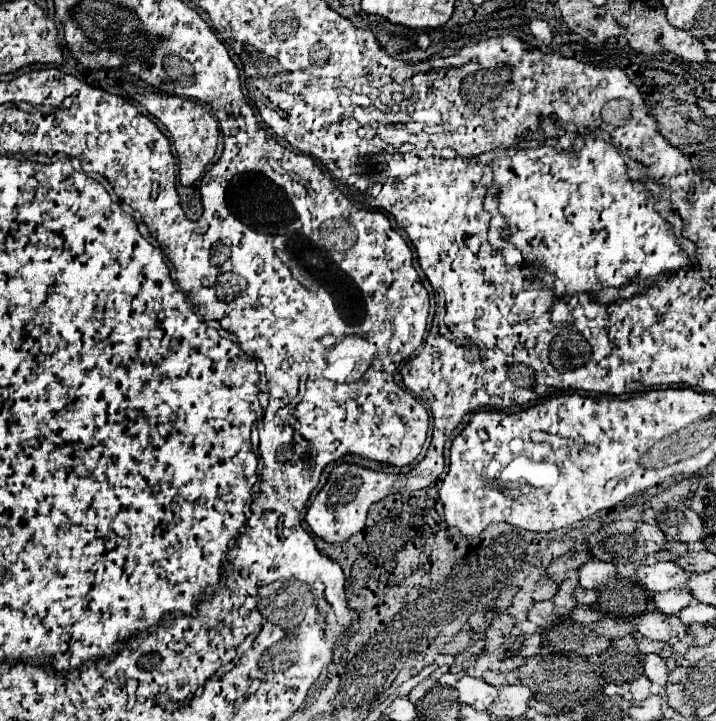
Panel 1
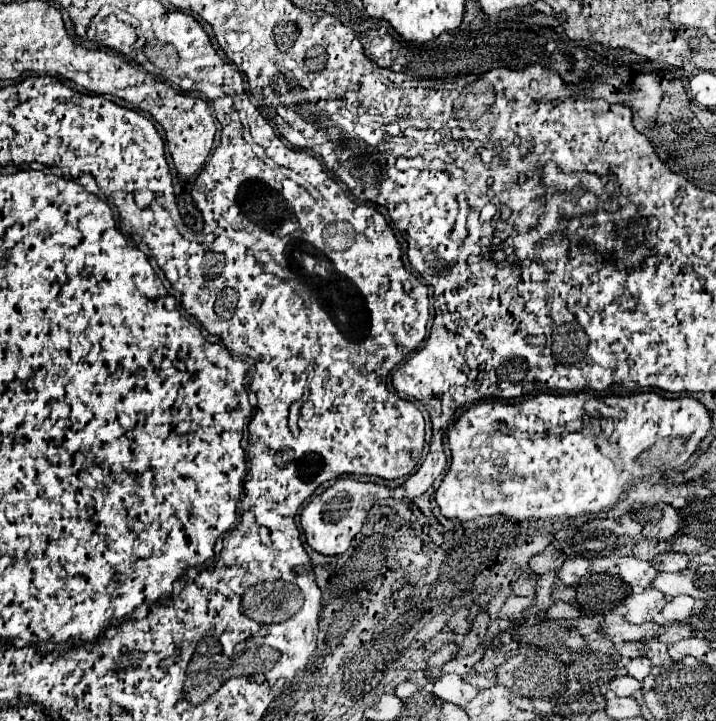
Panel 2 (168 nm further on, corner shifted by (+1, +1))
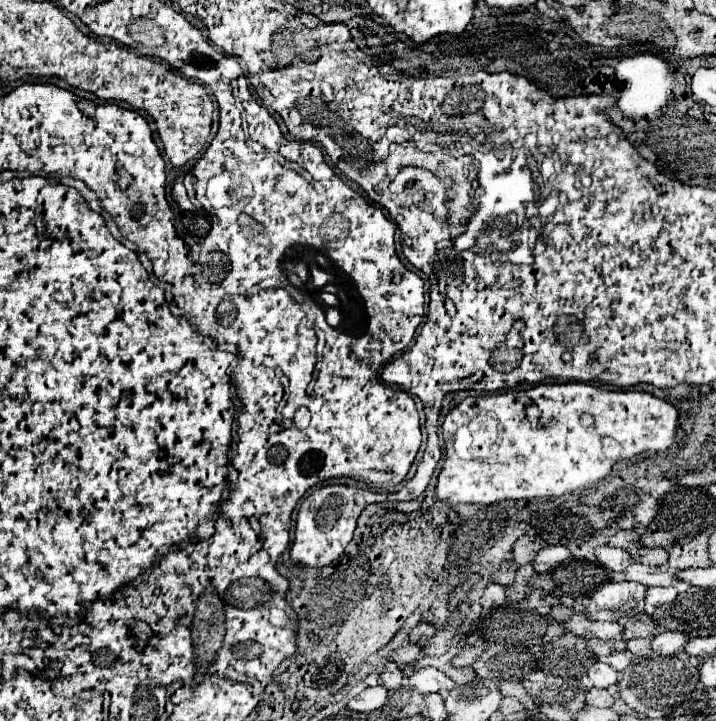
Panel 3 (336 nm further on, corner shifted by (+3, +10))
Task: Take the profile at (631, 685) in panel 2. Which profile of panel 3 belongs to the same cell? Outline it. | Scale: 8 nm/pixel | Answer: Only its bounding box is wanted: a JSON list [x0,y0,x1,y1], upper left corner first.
[580,662,619,689]

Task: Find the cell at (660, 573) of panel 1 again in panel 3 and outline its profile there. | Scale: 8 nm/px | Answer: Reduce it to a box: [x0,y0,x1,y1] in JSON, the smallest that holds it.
[597,546,635,572]

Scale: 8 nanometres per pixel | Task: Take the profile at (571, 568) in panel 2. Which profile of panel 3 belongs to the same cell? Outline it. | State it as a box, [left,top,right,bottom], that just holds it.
[535,546,571,572]

